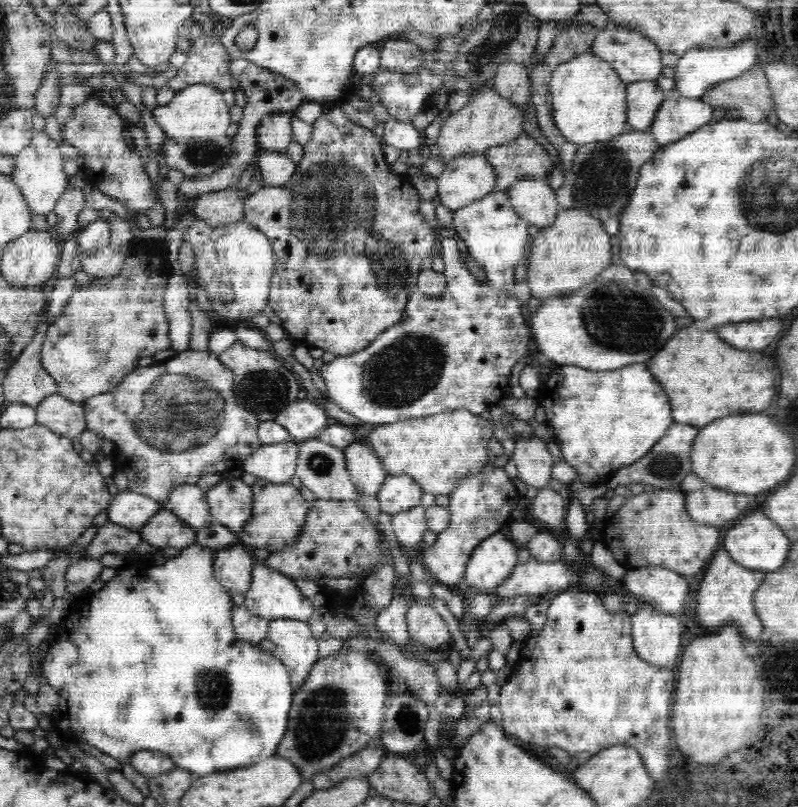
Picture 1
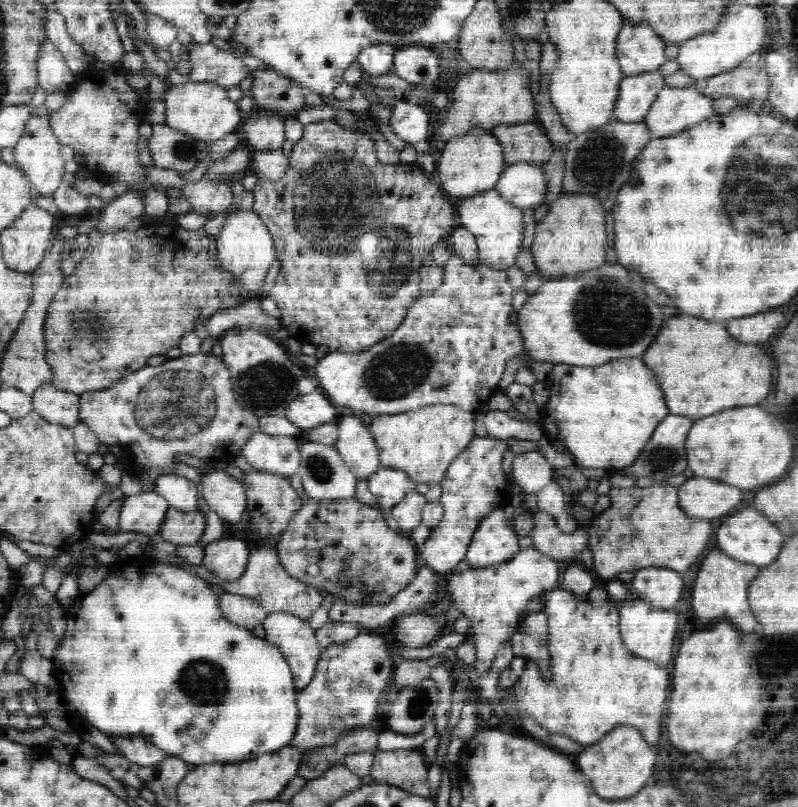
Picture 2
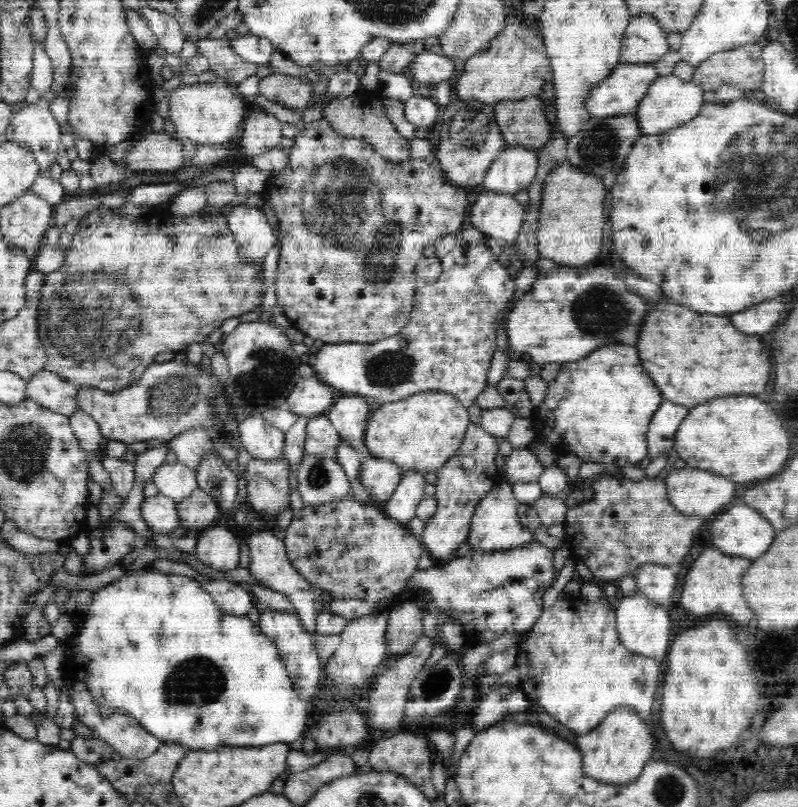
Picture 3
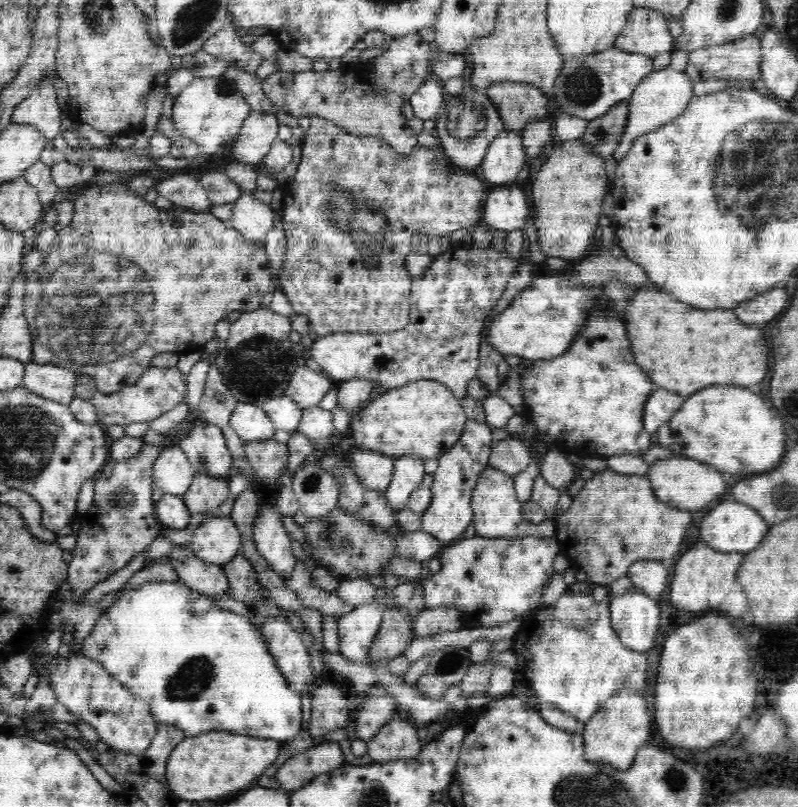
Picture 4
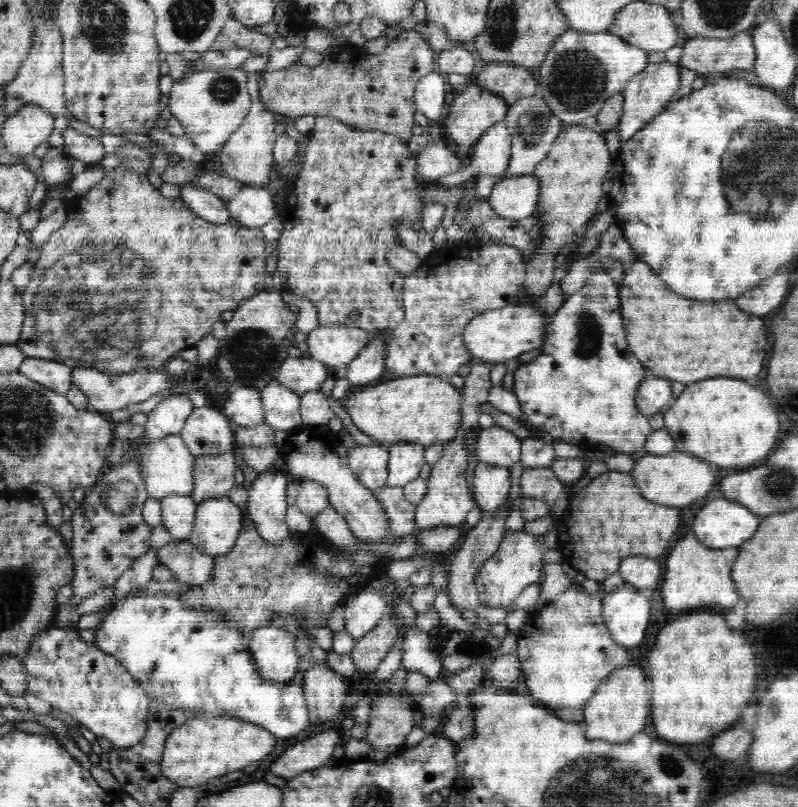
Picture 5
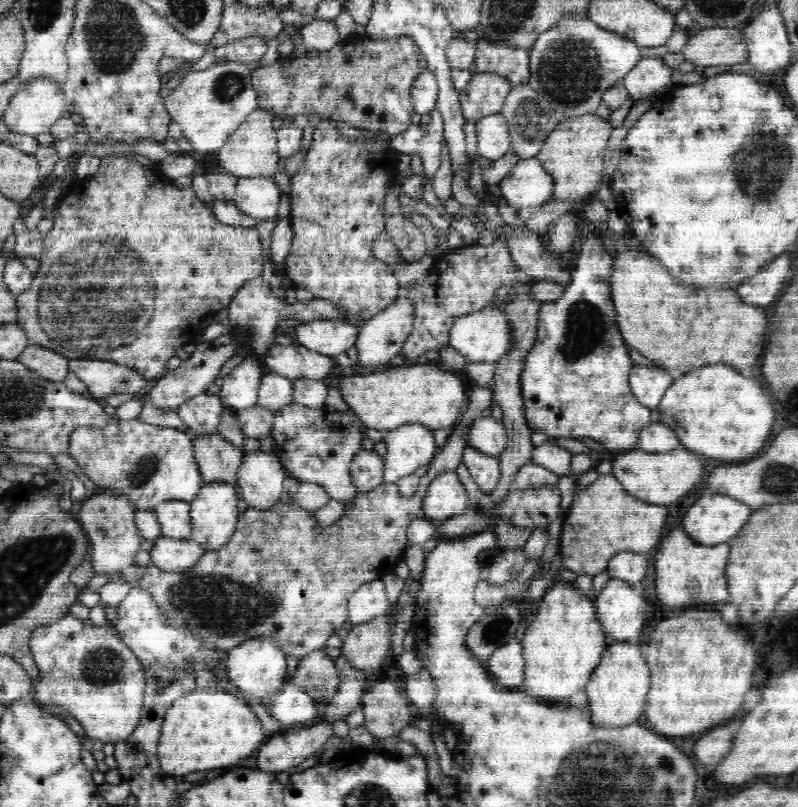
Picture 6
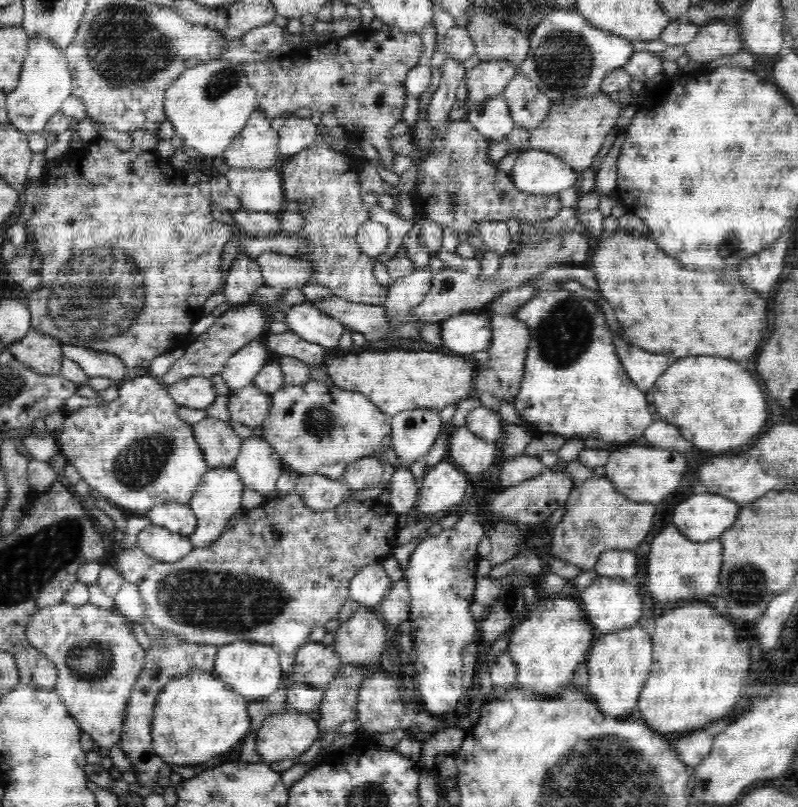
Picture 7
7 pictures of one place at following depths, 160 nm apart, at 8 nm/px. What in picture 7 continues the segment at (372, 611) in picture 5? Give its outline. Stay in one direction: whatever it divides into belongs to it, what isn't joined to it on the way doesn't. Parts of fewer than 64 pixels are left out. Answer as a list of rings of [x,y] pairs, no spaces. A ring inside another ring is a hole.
[[[370,564],[370,566],[364,566],[352,578],[349,583],[349,598],[370,611],[376,611],[392,587],[393,583],[386,575],[382,565]]]

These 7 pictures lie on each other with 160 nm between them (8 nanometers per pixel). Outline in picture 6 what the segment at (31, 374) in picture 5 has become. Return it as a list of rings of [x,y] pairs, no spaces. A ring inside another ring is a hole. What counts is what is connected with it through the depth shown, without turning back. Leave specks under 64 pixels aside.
[[[28,344],[17,360],[50,382],[64,382],[69,370],[67,358],[35,344]]]

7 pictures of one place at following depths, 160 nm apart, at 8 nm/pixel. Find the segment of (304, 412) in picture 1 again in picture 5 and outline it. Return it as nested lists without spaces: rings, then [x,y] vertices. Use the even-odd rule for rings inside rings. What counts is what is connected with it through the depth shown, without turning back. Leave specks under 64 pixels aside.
[[[303,354],[298,358],[286,358],[276,370],[276,380],[302,397],[306,392],[320,391],[322,383],[331,374],[333,370],[326,364]]]

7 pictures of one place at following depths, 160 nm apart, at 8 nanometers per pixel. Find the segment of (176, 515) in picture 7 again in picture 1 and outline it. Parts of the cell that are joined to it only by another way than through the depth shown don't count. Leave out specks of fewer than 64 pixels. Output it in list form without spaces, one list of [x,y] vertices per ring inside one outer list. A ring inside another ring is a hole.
[[[114,490],[113,499],[106,509],[109,522],[139,532],[151,516],[162,510],[162,506],[149,496]]]

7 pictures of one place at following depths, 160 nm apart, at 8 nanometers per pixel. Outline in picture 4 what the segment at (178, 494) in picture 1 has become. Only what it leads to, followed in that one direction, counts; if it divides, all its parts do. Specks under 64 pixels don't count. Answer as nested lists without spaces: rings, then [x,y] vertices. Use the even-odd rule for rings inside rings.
[[[178,444],[165,447],[153,465],[155,485],[168,494],[186,494],[195,474],[185,452]]]

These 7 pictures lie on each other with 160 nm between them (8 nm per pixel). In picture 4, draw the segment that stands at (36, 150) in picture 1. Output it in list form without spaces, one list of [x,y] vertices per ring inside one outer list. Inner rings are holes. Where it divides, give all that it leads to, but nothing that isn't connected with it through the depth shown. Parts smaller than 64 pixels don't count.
[[[55,72],[36,84],[32,94],[16,106],[10,122],[37,128],[44,135],[46,144],[52,144],[54,136],[60,133],[62,116],[60,105],[56,101],[56,92],[50,85],[53,76],[56,76]]]

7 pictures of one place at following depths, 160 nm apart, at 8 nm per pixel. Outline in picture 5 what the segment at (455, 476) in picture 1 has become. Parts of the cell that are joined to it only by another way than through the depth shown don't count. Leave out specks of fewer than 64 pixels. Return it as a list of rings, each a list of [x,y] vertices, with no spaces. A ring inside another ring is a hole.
[[[418,374],[392,379],[373,387],[367,385],[355,388],[350,392],[343,405],[362,433],[368,435],[374,442],[389,448],[398,442],[413,442],[425,447],[432,446],[435,442],[446,445],[458,435],[462,421],[462,402],[462,394],[452,383],[446,382],[440,376]]]

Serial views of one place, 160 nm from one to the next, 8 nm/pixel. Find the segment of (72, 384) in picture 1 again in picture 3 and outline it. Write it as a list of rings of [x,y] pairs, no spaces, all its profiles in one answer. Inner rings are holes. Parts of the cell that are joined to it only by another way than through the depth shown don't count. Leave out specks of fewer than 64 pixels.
[[[103,205],[98,206],[94,212],[86,214],[80,220],[77,231],[73,235],[71,247],[66,254],[64,253],[62,268],[58,268],[56,272],[45,274],[46,282],[42,286],[42,298],[40,298],[38,308],[38,332],[46,349],[46,366],[44,368],[68,382],[77,383],[81,387],[88,386],[110,393],[126,388],[142,376],[146,367],[154,363],[156,354],[166,351],[182,351],[189,344],[202,343],[214,329],[222,326],[222,322],[226,318],[240,317],[245,312],[262,306],[262,297],[265,292],[262,282],[262,265],[250,264],[248,259],[250,257],[239,255],[235,236],[230,232],[227,217],[223,212],[208,219],[203,219],[200,214],[176,217],[174,218],[174,226],[172,226],[172,234],[150,234],[148,230],[140,232],[138,222],[132,222],[132,220],[118,215],[117,209],[110,209]]]

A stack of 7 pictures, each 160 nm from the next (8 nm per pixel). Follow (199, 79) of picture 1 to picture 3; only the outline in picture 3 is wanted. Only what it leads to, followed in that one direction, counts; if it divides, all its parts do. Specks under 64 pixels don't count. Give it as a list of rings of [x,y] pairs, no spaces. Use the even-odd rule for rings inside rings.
[[[200,39],[197,43],[200,55],[210,63],[210,70],[219,76],[219,80],[228,85],[237,86],[248,76],[256,73],[258,65],[247,62],[236,55],[230,47],[229,39]]]

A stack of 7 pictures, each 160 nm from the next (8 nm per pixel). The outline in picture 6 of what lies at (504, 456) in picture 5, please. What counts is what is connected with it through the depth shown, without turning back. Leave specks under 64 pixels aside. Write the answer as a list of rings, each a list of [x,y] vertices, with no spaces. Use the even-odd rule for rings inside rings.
[[[479,417],[471,424],[468,442],[485,456],[499,458],[506,448],[508,435],[502,421],[497,422],[493,417]]]

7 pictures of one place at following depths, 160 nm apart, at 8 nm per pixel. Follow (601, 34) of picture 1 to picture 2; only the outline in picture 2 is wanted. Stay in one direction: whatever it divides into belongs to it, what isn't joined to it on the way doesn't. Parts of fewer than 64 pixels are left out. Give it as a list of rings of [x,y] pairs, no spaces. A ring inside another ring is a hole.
[[[626,20],[616,39],[616,56],[624,76],[654,72],[666,62],[666,42],[646,23]]]

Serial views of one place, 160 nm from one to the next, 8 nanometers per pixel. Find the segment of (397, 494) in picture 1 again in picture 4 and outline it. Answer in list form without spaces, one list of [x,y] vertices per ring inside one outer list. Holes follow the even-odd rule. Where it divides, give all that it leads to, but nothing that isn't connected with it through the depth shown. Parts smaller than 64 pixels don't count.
[[[361,447],[352,449],[348,458],[364,487],[385,492],[393,478],[395,458]]]

